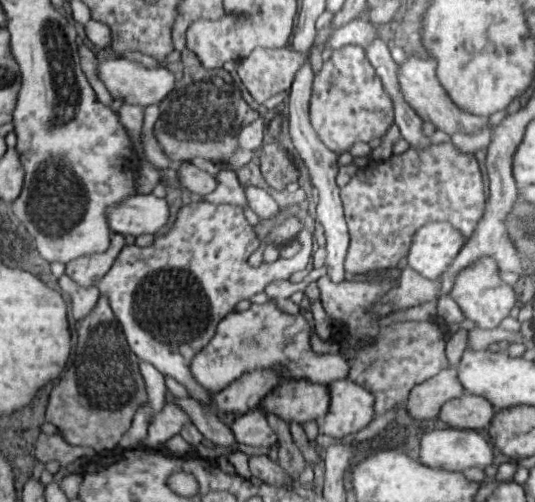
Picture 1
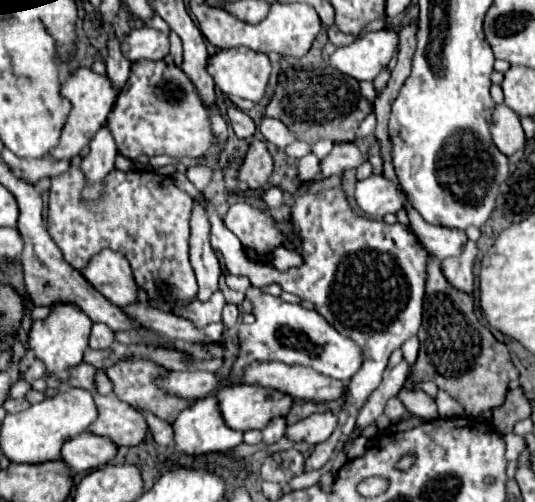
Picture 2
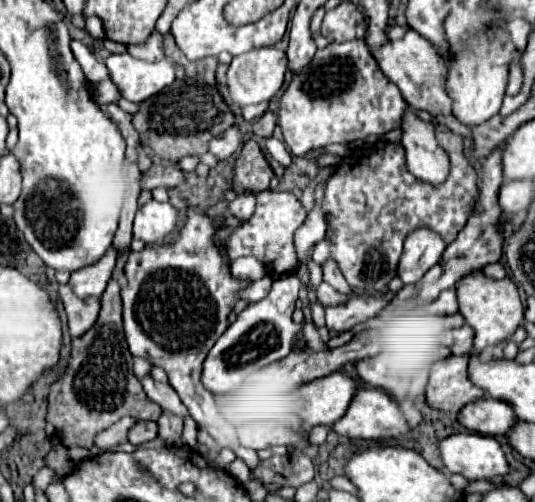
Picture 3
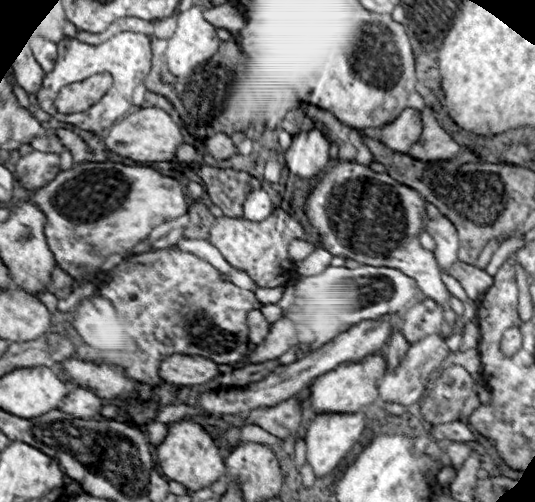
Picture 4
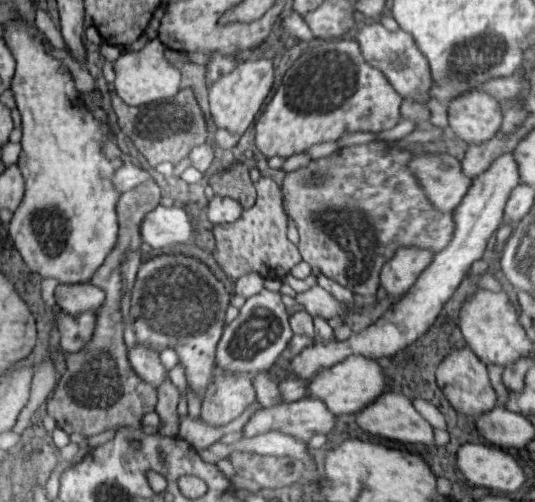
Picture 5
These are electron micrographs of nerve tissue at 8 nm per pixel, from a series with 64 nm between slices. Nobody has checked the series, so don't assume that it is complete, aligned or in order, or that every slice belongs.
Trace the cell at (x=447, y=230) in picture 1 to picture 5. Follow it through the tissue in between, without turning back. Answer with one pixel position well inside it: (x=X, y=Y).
(x=402, y=272)

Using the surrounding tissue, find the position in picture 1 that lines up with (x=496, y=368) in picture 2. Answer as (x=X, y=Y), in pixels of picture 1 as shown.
(x=62, y=407)

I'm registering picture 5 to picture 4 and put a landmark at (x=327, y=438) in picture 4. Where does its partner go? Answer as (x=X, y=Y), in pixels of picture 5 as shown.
(x=384, y=412)

